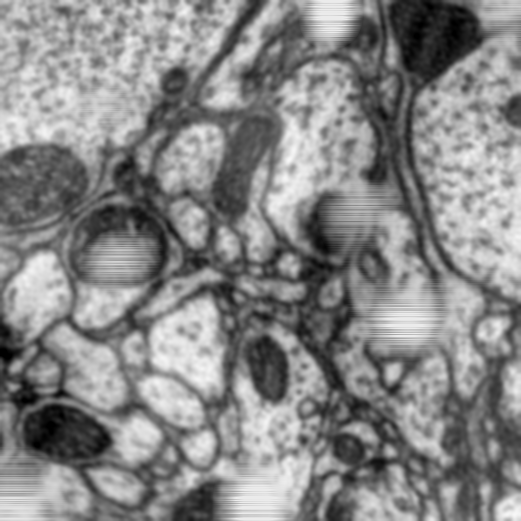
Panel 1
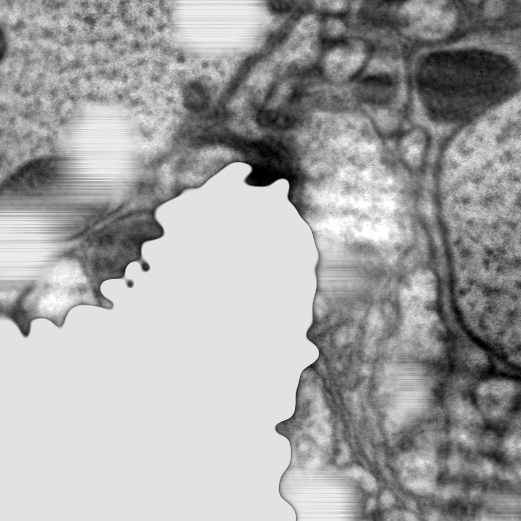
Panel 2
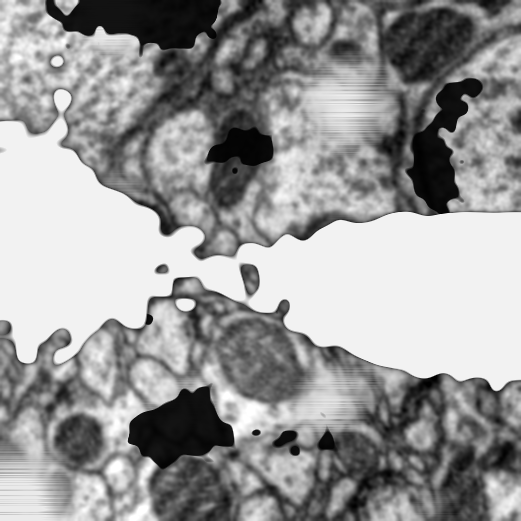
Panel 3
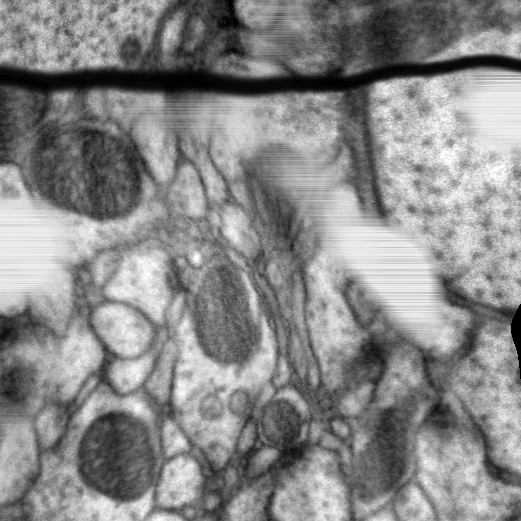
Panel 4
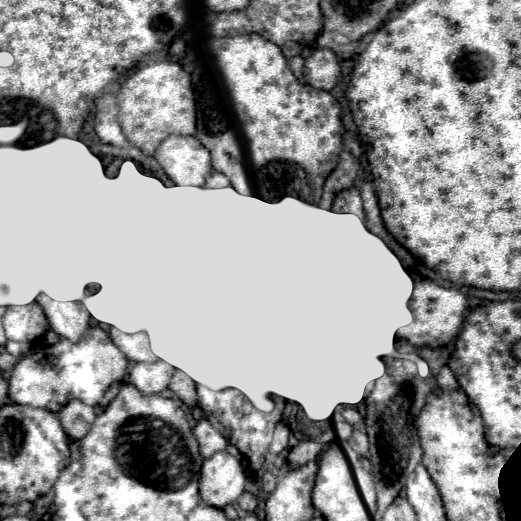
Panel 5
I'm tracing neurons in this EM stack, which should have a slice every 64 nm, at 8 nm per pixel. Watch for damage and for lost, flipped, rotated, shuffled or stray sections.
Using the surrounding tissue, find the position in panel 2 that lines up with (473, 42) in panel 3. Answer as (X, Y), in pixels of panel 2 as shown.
(506, 84)

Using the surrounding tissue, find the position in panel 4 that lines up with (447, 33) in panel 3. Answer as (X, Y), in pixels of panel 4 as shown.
(416, 27)

